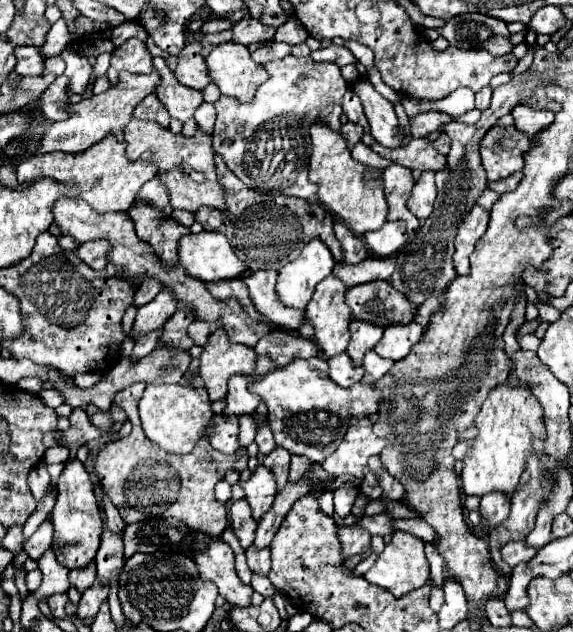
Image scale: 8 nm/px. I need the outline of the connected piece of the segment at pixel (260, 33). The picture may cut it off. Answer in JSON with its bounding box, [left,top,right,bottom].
[232,18,276,46]

